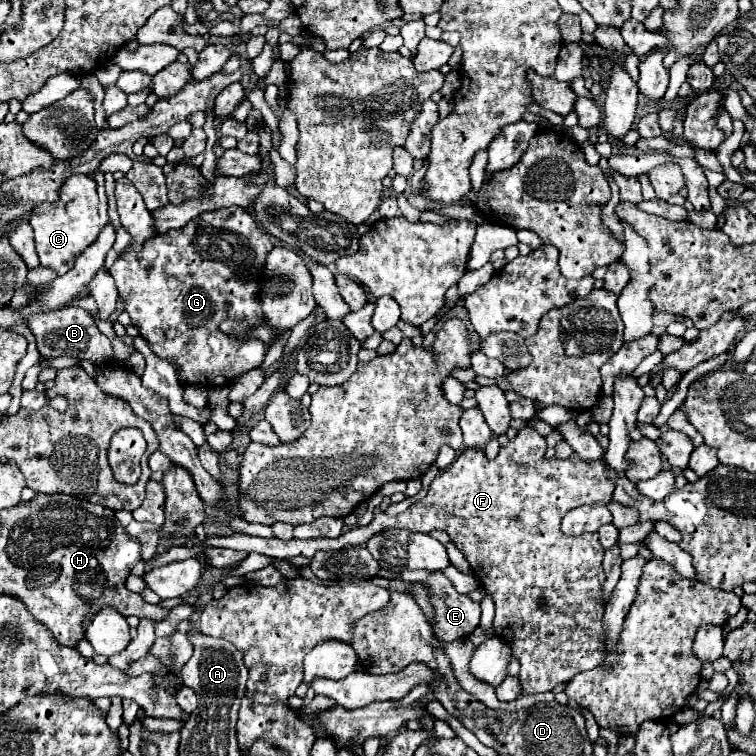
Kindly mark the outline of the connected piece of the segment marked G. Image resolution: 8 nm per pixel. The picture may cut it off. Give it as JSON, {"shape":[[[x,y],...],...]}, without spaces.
{"shape":[[[221,208],[217,212],[203,212],[201,216],[197,216],[197,220],[191,220],[185,228],[179,228],[179,230],[169,230],[165,234],[159,234],[151,240],[147,240],[143,244],[143,248],[139,252],[129,252],[129,254],[123,254],[115,260],[115,264],[109,268],[111,276],[115,278],[115,284],[117,284],[117,290],[119,294],[125,298],[127,302],[127,308],[125,312],[131,316],[133,322],[139,324],[139,334],[149,342],[149,346],[153,348],[155,356],[161,358],[161,360],[167,360],[167,362],[175,362],[179,366],[179,374],[181,374],[181,386],[225,386],[227,382],[223,380],[233,380],[253,368],[259,368],[267,350],[269,350],[269,344],[265,344],[263,340],[233,340],[233,336],[225,336],[221,330],[219,330],[219,324],[225,320],[225,318],[235,318],[235,320],[247,320],[249,328],[255,328],[257,324],[263,324],[265,322],[265,316],[261,312],[261,304],[257,304],[257,296],[261,296],[261,276],[265,276],[265,256],[269,252],[269,248],[273,248],[273,242],[271,242],[271,236],[257,224],[253,222],[253,216],[241,208]]]}

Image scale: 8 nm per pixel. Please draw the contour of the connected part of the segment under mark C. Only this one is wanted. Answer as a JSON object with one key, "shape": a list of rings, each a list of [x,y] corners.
{"shape":[[[69,176],[59,188],[59,200],[53,204],[39,204],[29,214],[29,224],[35,232],[35,244],[39,262],[43,266],[53,268],[59,276],[73,268],[75,258],[97,238],[99,214],[97,214],[99,198],[95,190],[95,182],[89,176]]]}

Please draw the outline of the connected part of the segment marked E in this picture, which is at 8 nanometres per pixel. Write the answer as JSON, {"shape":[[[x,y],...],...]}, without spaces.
{"shape":[[[433,572],[423,580],[429,590],[429,602],[433,606],[433,632],[441,642],[453,642],[459,638],[467,638],[479,624],[481,606],[469,596],[459,594],[451,580]]]}

